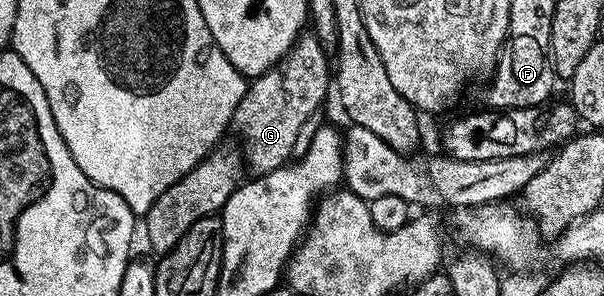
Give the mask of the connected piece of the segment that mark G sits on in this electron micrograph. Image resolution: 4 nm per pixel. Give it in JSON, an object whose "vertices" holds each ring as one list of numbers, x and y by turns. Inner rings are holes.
{"vertices":[[305,30,300,33,292,51,276,67,255,77,245,87,242,102,238,102,234,110,231,127,234,132,236,128,237,134,240,135,239,143,242,145,242,159,245,165,251,171,253,168,256,176,264,176,267,172,278,170,289,163,297,151,296,143,300,140,300,131,303,130,304,123,319,110,320,103,327,96,330,96,330,52,316,37,314,31]]}

